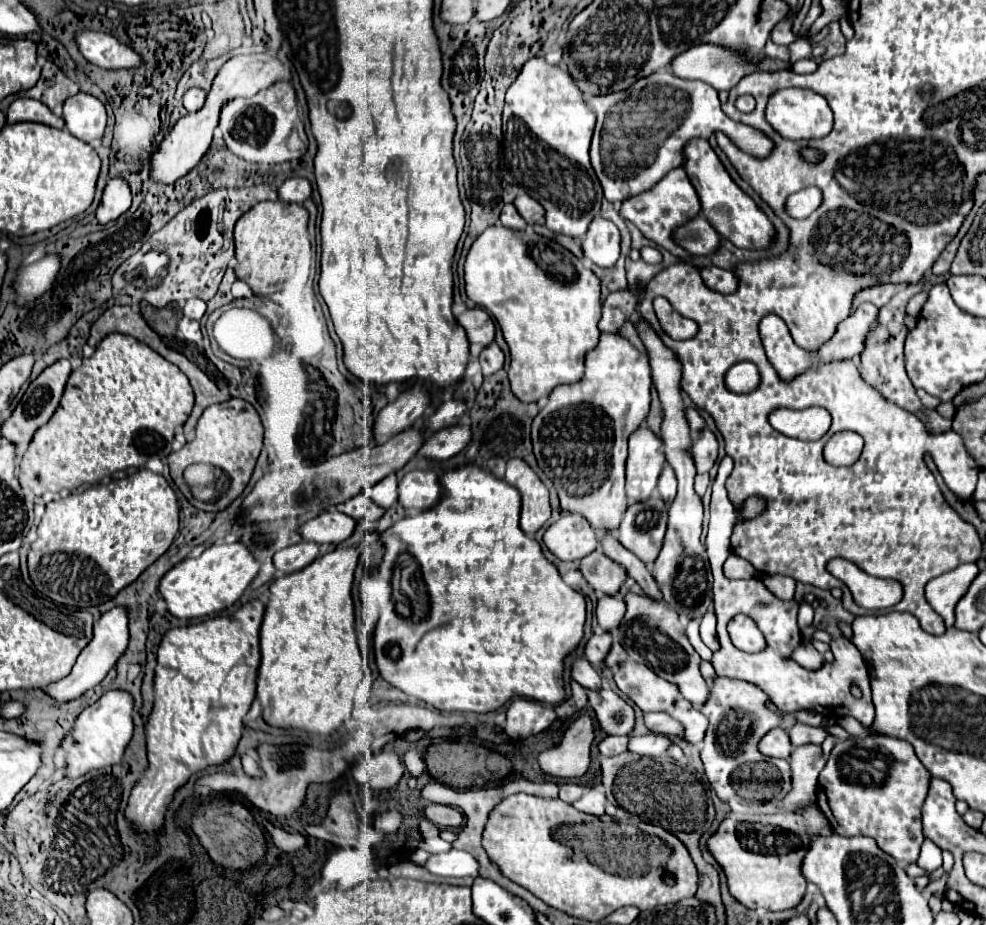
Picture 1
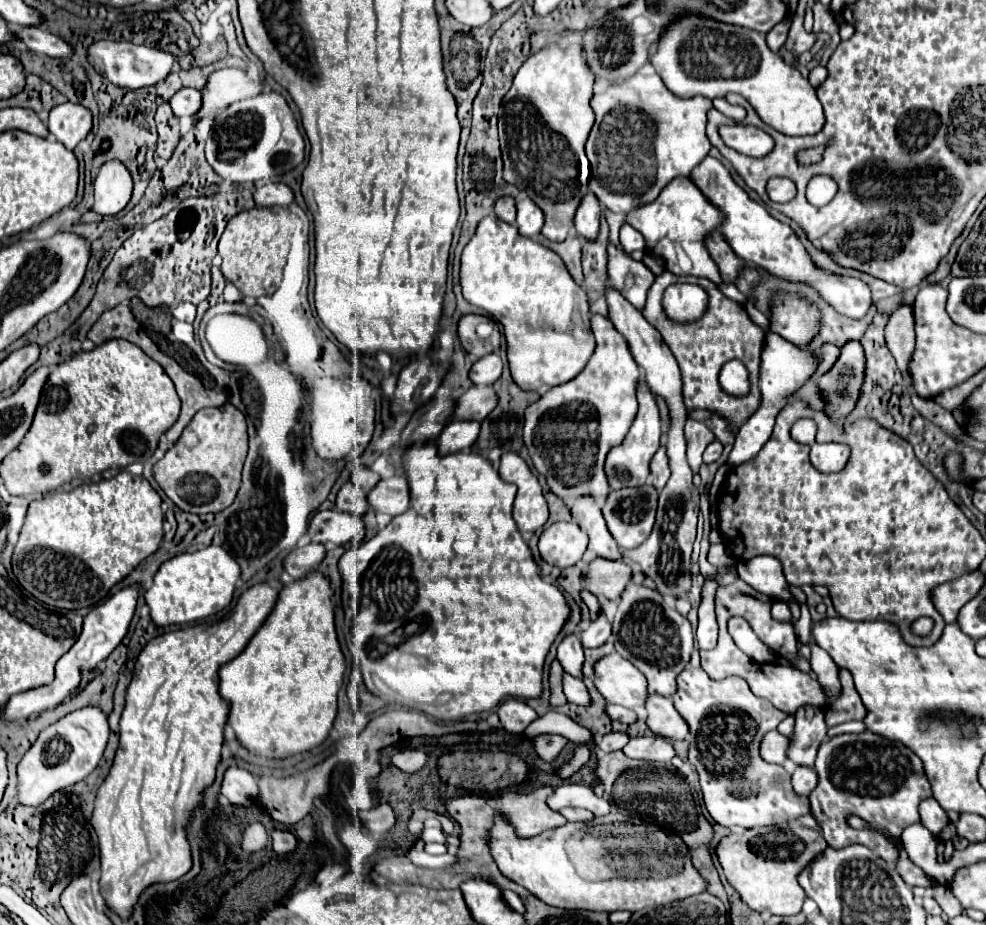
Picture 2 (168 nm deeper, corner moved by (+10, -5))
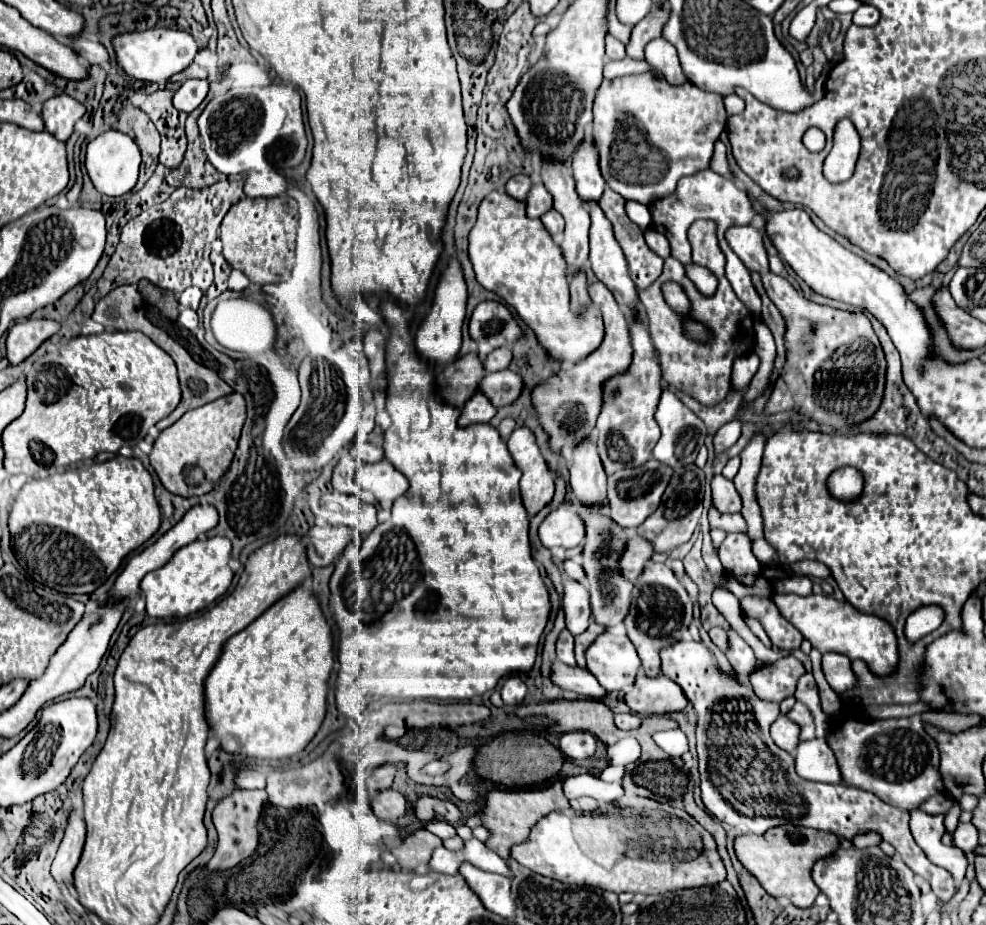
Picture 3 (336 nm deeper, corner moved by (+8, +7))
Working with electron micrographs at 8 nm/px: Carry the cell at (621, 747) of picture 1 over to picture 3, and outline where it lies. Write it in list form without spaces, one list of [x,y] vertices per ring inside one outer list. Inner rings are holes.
[[[618,713],[616,715],[616,725],[620,729],[636,729],[636,727],[640,727],[640,723],[642,723],[642,717],[638,717],[636,713]]]

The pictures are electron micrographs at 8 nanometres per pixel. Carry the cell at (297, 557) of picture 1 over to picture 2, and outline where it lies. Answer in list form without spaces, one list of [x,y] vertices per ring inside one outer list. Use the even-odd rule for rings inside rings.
[[[308,543],[304,547],[296,547],[294,551],[290,551],[282,559],[282,567],[292,579],[302,579],[308,571],[318,567],[318,563],[324,559],[324,553],[326,553],[324,545]]]

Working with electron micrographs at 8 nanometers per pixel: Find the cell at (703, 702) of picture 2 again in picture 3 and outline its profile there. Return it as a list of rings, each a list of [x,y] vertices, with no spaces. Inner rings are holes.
[[[676,641],[670,647],[662,649],[660,657],[662,657],[660,671],[666,677],[674,679],[678,685],[682,685],[684,695],[688,697],[688,701],[694,705],[694,709],[698,713],[696,739],[698,739],[698,759],[700,759],[700,797],[702,797],[702,803],[708,809],[708,813],[712,813],[718,821],[728,823],[728,825],[740,829],[742,833],[752,833],[752,835],[764,835],[768,829],[780,827],[786,823],[802,825],[802,827],[810,827],[810,829],[818,829],[818,831],[828,831],[828,833],[834,833],[848,841],[852,841],[858,833],[878,833],[884,841],[888,841],[890,845],[896,847],[902,861],[916,875],[924,877],[930,883],[934,895],[940,901],[946,903],[954,897],[956,885],[954,885],[952,875],[946,869],[934,865],[926,857],[926,853],[916,845],[916,841],[910,833],[910,827],[908,827],[906,811],[892,807],[892,805],[884,803],[882,799],[878,799],[874,793],[868,793],[862,789],[854,789],[854,787],[846,787],[846,785],[814,783],[814,781],[806,781],[806,779],[798,777],[798,773],[794,771],[794,757],[790,753],[782,751],[780,747],[776,747],[776,743],[772,741],[770,731],[768,731],[770,725],[774,723],[774,719],[780,715],[778,703],[758,699],[744,683],[724,681],[714,657],[700,641]]]

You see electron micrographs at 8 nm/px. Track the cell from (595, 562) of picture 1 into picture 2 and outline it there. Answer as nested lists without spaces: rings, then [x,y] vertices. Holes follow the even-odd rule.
[[[596,557],[586,565],[584,581],[586,589],[596,597],[616,601],[630,581],[630,565],[624,561],[608,561]]]

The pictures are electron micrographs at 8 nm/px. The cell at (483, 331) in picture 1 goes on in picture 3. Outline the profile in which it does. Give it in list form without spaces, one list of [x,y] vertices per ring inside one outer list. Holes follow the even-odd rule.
[[[482,301],[470,317],[470,337],[492,349],[512,345],[522,337],[522,329],[510,309],[498,301]]]

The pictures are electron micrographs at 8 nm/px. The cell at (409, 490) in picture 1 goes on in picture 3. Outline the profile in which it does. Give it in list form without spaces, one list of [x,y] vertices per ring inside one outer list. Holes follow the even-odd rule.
[[[386,459],[378,463],[360,463],[356,467],[356,483],[370,491],[376,501],[394,501],[408,489],[408,479]]]

